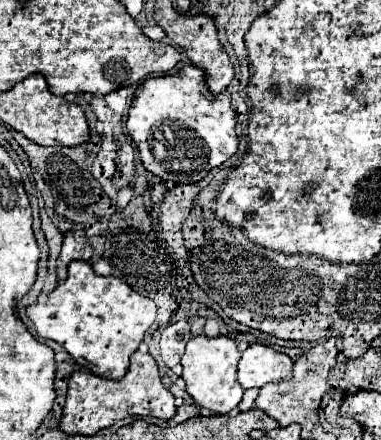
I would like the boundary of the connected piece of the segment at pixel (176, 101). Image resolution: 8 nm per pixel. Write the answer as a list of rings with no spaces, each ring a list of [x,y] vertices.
[[[187,65],[179,69],[173,75],[161,75],[161,77],[149,77],[145,79],[137,91],[133,105],[129,109],[129,119],[127,119],[127,131],[131,139],[135,141],[139,149],[139,157],[145,165],[147,171],[153,175],[165,179],[165,181],[175,181],[175,183],[197,183],[201,181],[213,167],[219,167],[225,163],[231,155],[237,151],[237,135],[235,135],[235,111],[231,109],[231,99],[229,95],[221,93],[213,97],[205,85],[205,75],[199,67]]]

